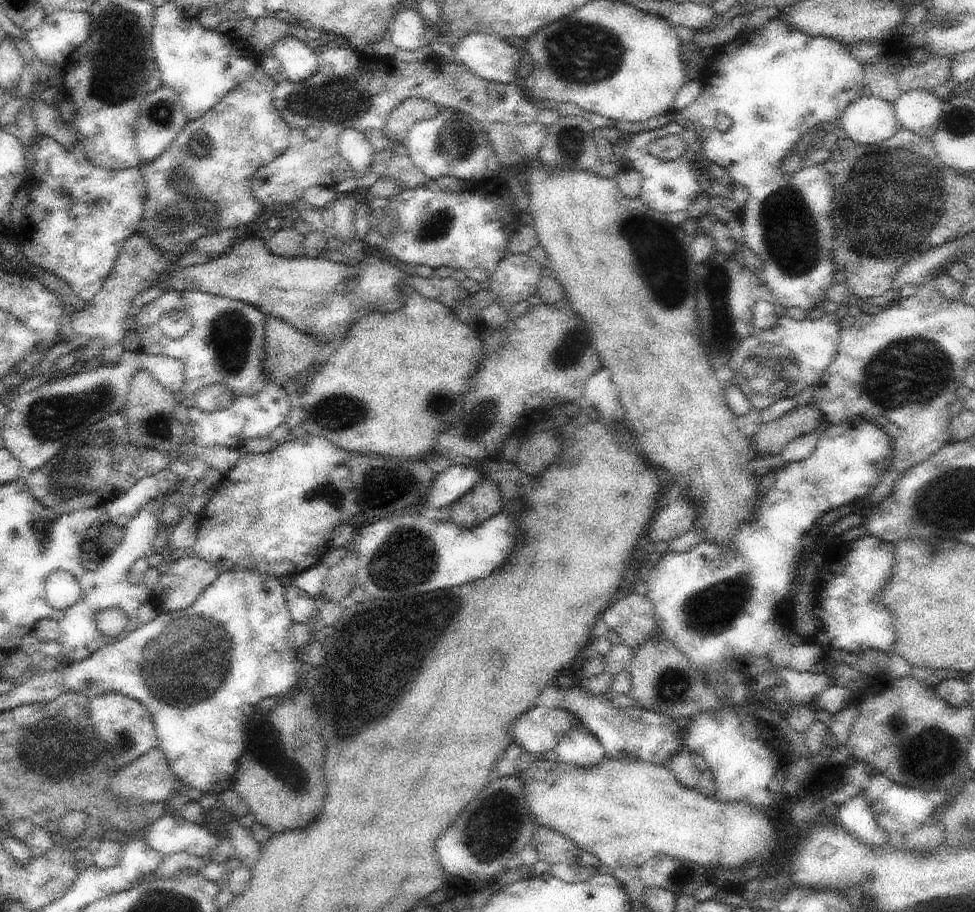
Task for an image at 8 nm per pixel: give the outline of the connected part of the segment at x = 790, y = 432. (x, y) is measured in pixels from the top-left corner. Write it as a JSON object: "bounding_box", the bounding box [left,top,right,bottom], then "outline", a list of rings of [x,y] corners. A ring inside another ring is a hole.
{"bounding_box":[751,402,826,457],"outline":[[[811,402],[798,404],[779,420],[760,424],[759,431],[751,438],[753,450],[758,457],[778,455],[794,438],[813,432],[826,419],[823,413]]]}

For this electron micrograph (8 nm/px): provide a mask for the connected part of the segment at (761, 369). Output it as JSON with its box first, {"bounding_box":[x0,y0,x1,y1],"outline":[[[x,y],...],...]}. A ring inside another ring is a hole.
{"bounding_box":[730,310,841,410],"outline":[[[826,310],[819,320],[796,321],[785,315],[779,318],[777,324],[772,328],[762,332],[756,331],[749,338],[746,338],[736,350],[730,364],[738,370],[734,374],[734,382],[750,400],[752,407],[762,410],[782,398],[797,398],[799,393],[812,387],[836,359],[837,349],[841,342],[839,322],[840,316],[833,310]]]}

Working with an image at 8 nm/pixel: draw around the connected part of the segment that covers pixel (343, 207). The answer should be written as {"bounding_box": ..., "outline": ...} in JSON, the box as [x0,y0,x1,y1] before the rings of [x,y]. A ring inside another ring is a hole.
{"bounding_box":[327,194,357,244],"outline":[[[352,194],[341,195],[327,208],[334,213],[334,232],[341,242],[350,244],[357,239],[355,234],[355,205]]]}

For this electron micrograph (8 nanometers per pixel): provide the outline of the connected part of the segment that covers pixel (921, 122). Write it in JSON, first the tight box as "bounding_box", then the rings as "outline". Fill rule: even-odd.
{"bounding_box":[893,89,945,138],"outline":[[[911,89],[901,93],[893,106],[904,129],[931,138],[944,116],[945,102],[932,91]]]}

